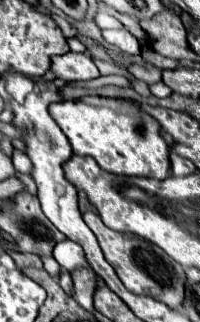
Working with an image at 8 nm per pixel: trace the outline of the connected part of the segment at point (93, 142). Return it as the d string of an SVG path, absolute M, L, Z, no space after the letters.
M82 97L78 101L50 105L50 113L54 113L54 121L58 121L58 127L68 137L74 155L94 157L104 171L154 179L166 179L170 175L168 145L160 135L160 125L132 101Z

